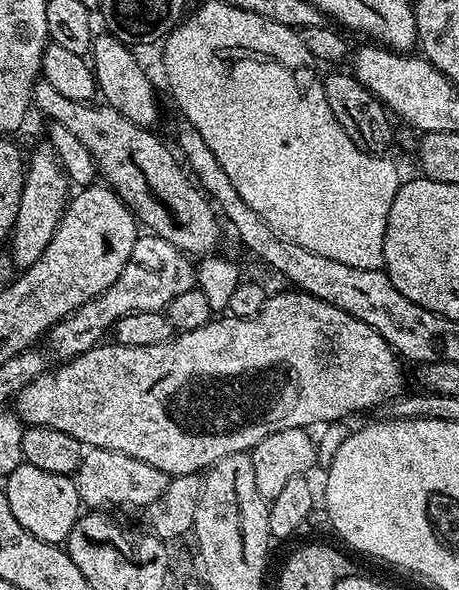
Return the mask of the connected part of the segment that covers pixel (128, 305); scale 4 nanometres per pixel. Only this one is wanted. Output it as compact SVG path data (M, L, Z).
M152 234L138 235L135 246L131 250L131 258L127 262L127 266L123 270L123 274L119 274L119 278L115 278L112 286L102 292L100 296L89 300L83 306L79 306L70 316L64 316L57 325L47 334L47 341L53 347L53 352L57 358L72 358L83 354L87 350L96 348L102 343L105 331L112 329L116 325L119 318L123 318L127 314L135 314L136 312L165 312L170 302L184 294L195 286L195 268L191 263L190 257L179 251L175 246L171 246L171 242L167 242L167 238L159 238Z

